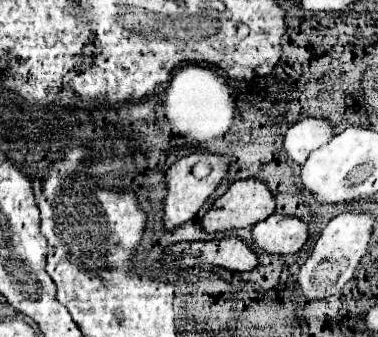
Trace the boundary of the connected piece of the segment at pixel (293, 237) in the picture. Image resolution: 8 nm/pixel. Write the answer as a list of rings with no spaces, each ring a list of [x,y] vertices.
[[[271,214],[251,228],[253,244],[267,254],[297,254],[309,238],[307,224],[295,216]]]

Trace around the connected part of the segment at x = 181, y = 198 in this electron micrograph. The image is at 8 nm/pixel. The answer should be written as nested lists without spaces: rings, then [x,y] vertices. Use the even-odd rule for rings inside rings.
[[[195,152],[189,154],[181,160],[177,160],[167,172],[165,172],[165,198],[163,198],[163,228],[165,232],[171,232],[173,228],[185,224],[187,220],[193,220],[195,214],[199,212],[199,208],[205,204],[205,200],[213,194],[213,190],[219,186],[221,178],[225,176],[229,166],[229,158],[227,156],[217,156],[217,154],[209,154],[209,152]],[[197,162],[209,162],[211,164],[211,172],[205,178],[195,178],[191,174],[191,168]]]

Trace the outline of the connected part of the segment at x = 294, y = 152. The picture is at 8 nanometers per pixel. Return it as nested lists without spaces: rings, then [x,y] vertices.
[[[303,118],[293,124],[283,138],[283,154],[295,164],[303,164],[307,156],[329,142],[333,136],[331,124],[323,118]]]

